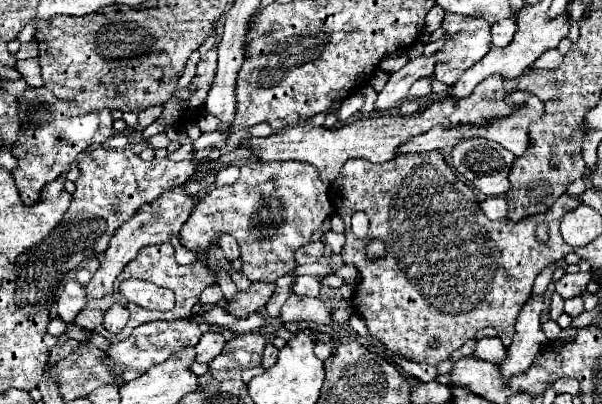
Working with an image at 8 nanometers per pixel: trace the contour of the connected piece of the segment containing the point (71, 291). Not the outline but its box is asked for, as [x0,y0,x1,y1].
[58,280,86,324]

